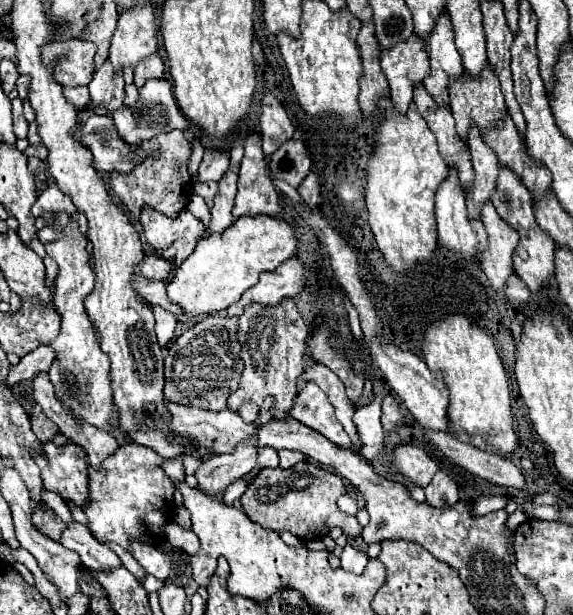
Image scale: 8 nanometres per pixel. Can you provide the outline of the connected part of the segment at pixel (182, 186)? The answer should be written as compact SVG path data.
M175 129L169 133L155 135L153 139L141 141L135 145L137 149L143 149L151 155L143 159L131 173L109 173L109 189L119 199L123 209L131 215L131 219L139 221L143 207L151 207L163 215L169 215L175 219L183 207L187 207L191 195L193 195L193 181L187 171L187 163L191 157L191 141L185 137L183 131Z

